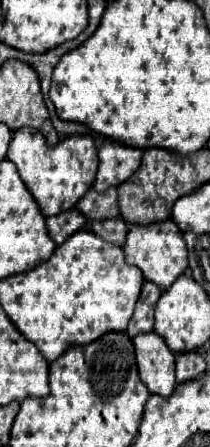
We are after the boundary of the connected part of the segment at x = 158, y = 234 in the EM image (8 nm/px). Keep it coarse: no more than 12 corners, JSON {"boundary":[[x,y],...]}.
{"boundary":[[174,221],[132,225],[128,265],[168,289],[188,267]]}

